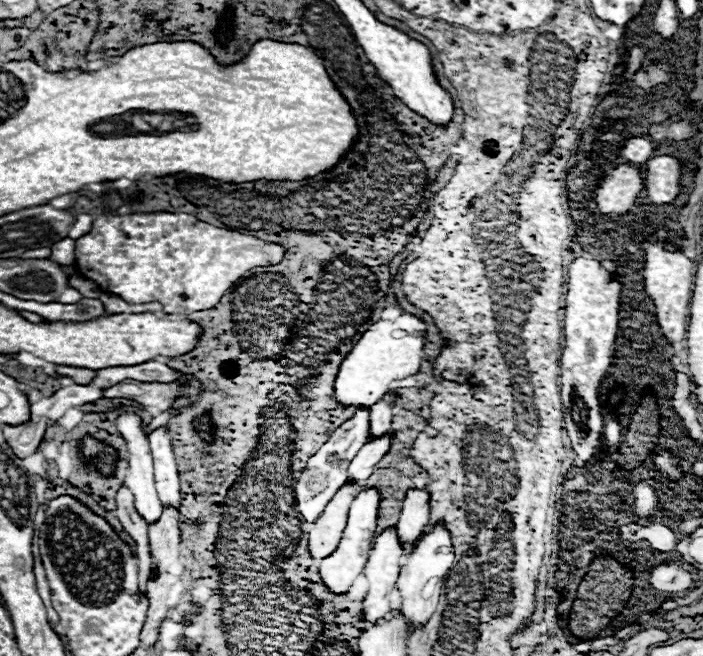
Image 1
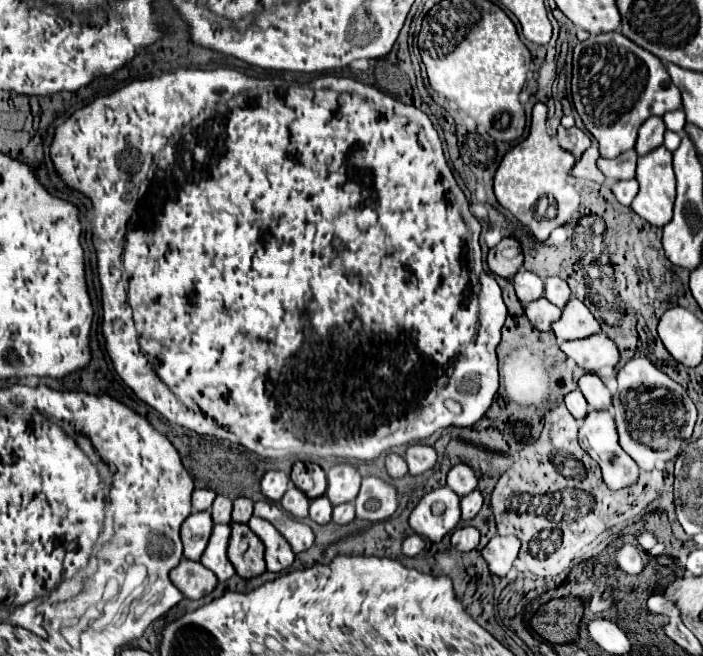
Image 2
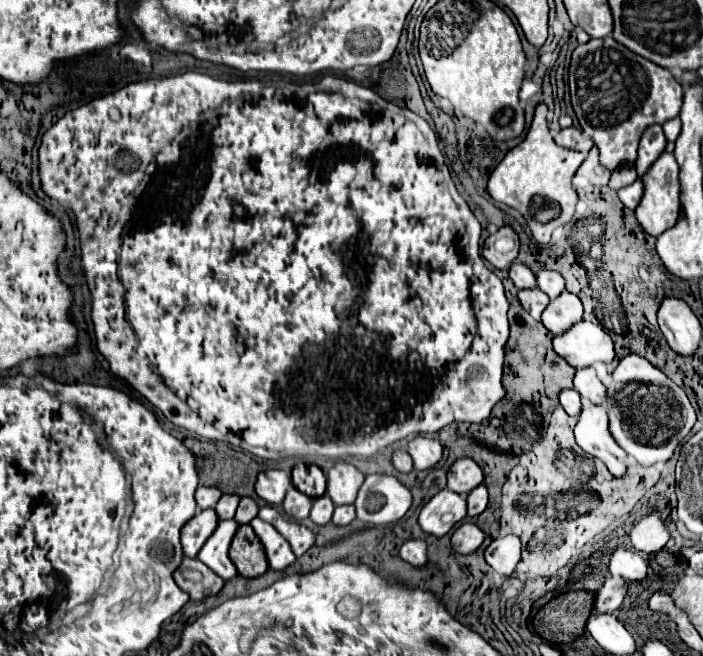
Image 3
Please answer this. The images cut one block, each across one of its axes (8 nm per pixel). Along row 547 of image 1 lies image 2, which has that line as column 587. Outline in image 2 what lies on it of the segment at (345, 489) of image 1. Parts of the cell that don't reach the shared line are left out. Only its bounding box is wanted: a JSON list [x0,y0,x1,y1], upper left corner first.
[552,298,600,342]

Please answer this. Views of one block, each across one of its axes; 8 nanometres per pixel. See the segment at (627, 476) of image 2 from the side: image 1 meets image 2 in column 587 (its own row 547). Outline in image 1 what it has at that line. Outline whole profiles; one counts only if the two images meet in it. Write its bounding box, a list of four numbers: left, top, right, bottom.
[396,528,454,628]

